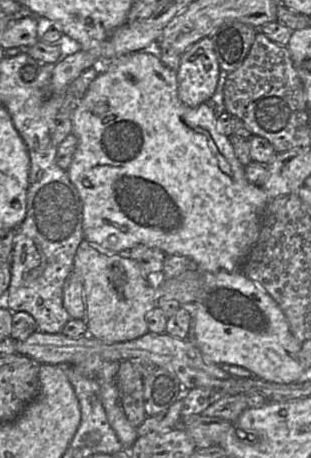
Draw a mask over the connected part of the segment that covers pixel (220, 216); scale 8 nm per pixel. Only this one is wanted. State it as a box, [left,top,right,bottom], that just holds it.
[67,50,270,273]

